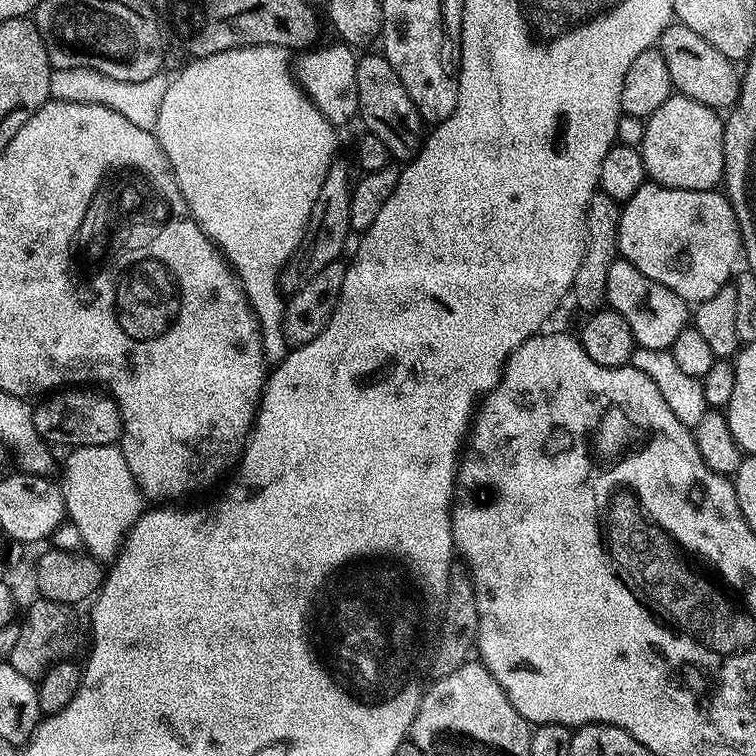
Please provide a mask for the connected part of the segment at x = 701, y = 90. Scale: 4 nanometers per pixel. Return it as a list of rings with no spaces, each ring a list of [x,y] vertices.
[[[673,22],[660,36],[658,47],[662,58],[666,58],[673,89],[679,95],[702,102],[702,106],[707,108],[731,110],[735,107],[741,88],[741,69],[730,58],[726,58],[726,54],[718,54],[718,50],[714,50],[706,38],[694,34],[690,26]]]

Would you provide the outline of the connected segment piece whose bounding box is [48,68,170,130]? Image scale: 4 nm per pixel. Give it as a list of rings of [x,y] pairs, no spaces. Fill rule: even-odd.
[[[53,68],[50,74],[49,97],[62,102],[82,102],[83,104],[97,104],[106,106],[134,126],[155,129],[158,122],[158,110],[162,110],[162,98],[166,98],[166,90],[170,76],[167,71],[154,74],[154,78],[146,78],[146,82],[126,82],[118,78],[110,78],[106,74],[98,74],[98,70],[85,68]]]

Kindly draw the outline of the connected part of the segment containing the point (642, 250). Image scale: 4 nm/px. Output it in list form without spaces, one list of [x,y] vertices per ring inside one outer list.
[[[645,182],[629,200],[623,201],[618,221],[618,252],[623,259],[638,266],[646,278],[662,282],[662,286],[674,290],[678,298],[687,300],[692,306],[706,298],[714,298],[714,294],[733,279],[736,263],[742,260],[739,224],[723,191],[682,190],[655,182]]]

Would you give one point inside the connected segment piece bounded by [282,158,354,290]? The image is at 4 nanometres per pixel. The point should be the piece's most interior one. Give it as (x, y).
(329, 227)

